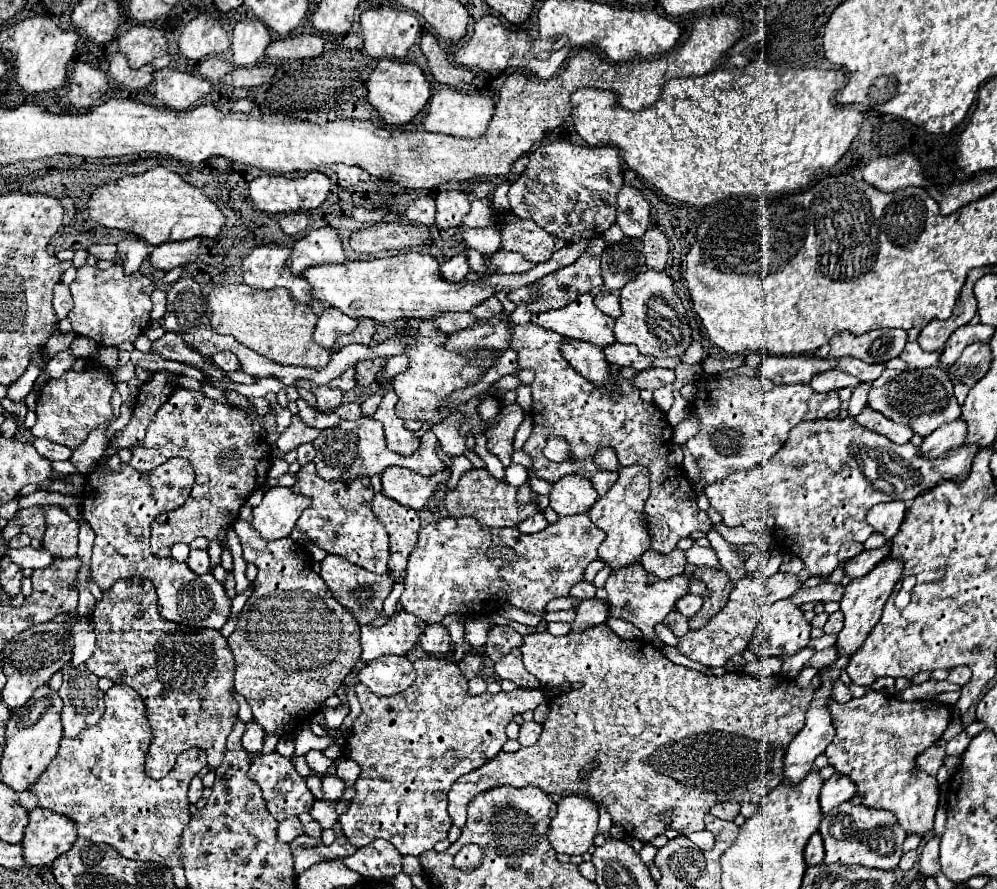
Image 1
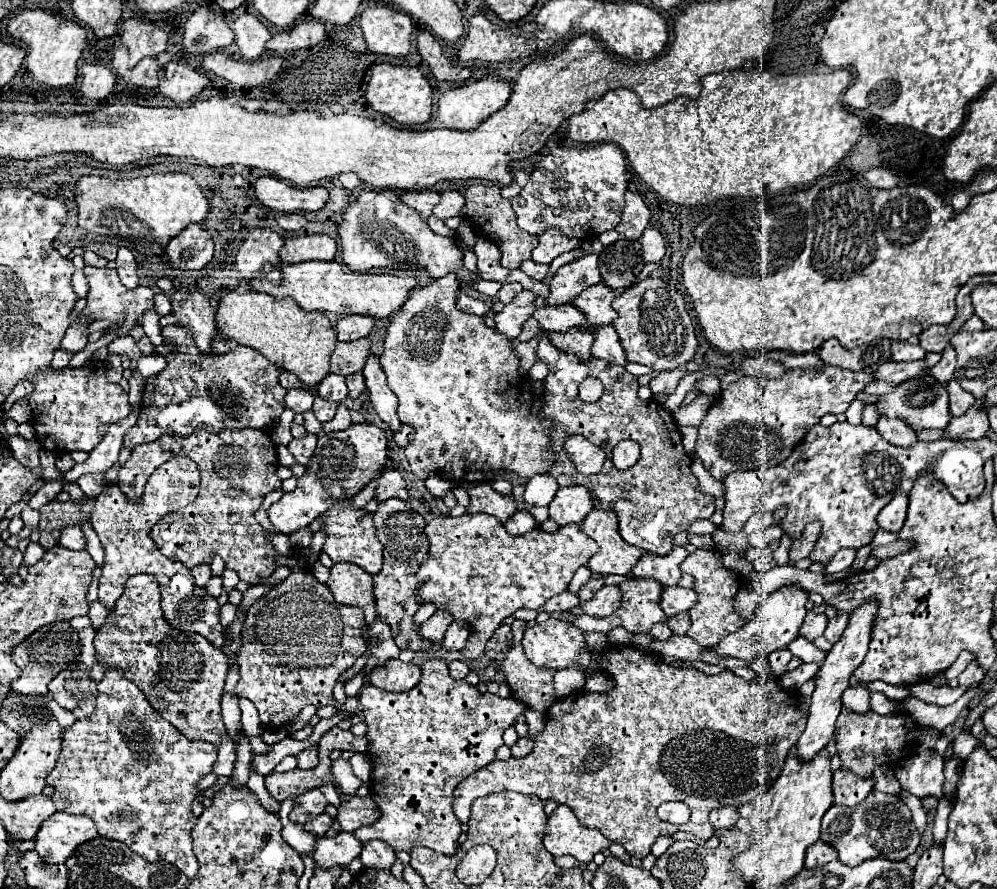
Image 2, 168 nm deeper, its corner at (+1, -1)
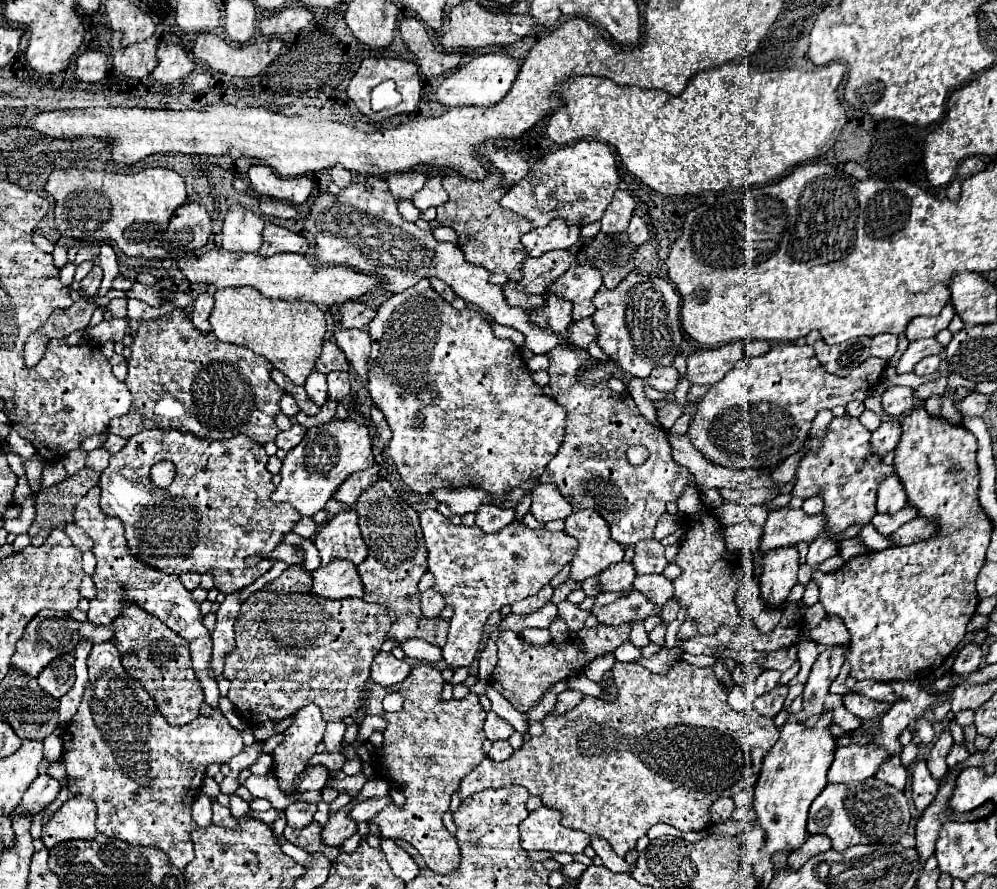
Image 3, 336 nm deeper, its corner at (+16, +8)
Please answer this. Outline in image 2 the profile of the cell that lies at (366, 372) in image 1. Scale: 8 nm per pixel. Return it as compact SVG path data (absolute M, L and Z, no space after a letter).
M353 373L347 377L347 387L349 387L349 397L355 399L365 391L365 377L363 373Z

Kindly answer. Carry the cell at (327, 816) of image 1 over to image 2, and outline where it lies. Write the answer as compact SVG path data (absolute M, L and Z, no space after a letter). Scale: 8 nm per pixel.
M357 795L341 801L335 817L341 831L355 831L357 827L373 823L377 819L379 819L379 811L375 809L371 797L357 797Z

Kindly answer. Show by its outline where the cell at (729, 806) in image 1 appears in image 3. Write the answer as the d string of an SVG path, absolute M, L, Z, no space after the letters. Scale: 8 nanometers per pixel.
M720 798L720 800L716 800L716 804L712 804L712 822L718 824L718 822L730 820L734 808L736 806L734 806L732 798Z

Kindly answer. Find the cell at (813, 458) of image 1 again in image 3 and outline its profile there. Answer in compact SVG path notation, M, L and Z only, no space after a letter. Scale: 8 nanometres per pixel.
M854 416L834 418L828 426L824 440L806 440L806 456L802 458L792 496L822 496L824 516L828 518L828 532L838 534L854 524L868 524L876 514L876 490L884 478L894 474L892 466L886 466L880 456L870 452L870 432Z

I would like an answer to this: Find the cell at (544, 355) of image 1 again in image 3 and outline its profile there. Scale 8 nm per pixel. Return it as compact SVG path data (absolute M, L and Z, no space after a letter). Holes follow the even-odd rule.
M564 346L564 348L554 348L550 354L550 388L554 392L554 400L566 408L568 412L568 424L566 424L566 436L564 444L560 446L558 454L552 458L544 474L540 476L540 482L544 484L556 484L560 494L570 500L574 510L582 508L592 508L598 512L610 526L610 536L622 546L634 546L640 540L648 540L654 534L654 526L658 518L666 512L666 502L678 500L678 496L684 492L686 486L694 486L692 474L688 468L680 466L672 458L672 450L668 444L668 438L662 430L654 428L640 416L632 396L628 392L612 392L608 388L608 378L624 378L624 370L618 368L614 362L600 364L598 368L592 370L582 370L584 360L590 360L590 354L582 348L574 346ZM634 444L642 444L648 448L650 456L642 466L632 466L626 460L626 450Z

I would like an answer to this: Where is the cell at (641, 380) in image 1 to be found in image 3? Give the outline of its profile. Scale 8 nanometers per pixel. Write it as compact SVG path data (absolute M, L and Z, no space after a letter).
M666 366L666 368L654 368L652 376L646 380L648 386L660 390L660 392L674 392L676 386L680 382L680 374L674 366Z

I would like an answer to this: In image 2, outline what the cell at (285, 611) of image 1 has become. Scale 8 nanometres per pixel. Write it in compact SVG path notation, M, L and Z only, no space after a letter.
M295 553L275 557L275 563L281 567L289 567L291 573L287 579L271 587L263 597L259 597L249 609L241 629L241 649L237 651L239 673L241 679L237 683L237 697L247 697L255 703L259 711L259 719L263 725L283 727L293 721L305 705L333 705L333 687L337 677L345 673L357 657L365 651L365 639L361 637L363 627L363 611L359 607L347 607L333 601L331 591L319 583L307 567L299 565Z

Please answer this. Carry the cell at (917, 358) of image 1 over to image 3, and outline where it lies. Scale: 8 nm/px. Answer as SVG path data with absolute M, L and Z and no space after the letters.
M878 334L872 338L872 346L870 346L870 354L882 360L890 360L896 354L898 348L898 336L894 334Z

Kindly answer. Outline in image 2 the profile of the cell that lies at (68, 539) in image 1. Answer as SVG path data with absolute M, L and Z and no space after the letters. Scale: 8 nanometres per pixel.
M69 525L69 527L63 527L61 529L61 539L59 539L59 545L67 547L67 549L85 549L85 537L81 533L81 527L79 525Z

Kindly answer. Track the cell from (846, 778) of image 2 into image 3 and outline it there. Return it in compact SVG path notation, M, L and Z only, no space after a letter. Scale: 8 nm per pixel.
M874 740L868 744L852 744L836 750L834 762L828 772L832 784L850 784L872 778L880 764L890 758L890 752L878 746Z

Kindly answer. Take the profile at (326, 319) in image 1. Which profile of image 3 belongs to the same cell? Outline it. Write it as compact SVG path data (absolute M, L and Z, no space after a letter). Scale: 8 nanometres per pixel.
M348 300L340 306L340 314L342 314L340 322L344 328L364 328L376 316L376 310L372 310L362 302Z

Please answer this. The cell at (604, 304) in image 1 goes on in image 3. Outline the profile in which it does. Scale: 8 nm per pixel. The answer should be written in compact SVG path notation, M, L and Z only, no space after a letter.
M572 266L548 292L556 292L574 304L572 318L582 320L592 316L592 296L602 286L602 274L590 266Z

